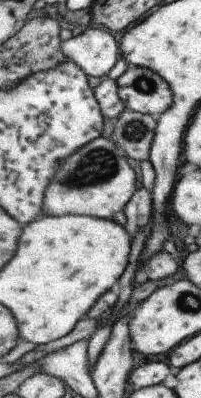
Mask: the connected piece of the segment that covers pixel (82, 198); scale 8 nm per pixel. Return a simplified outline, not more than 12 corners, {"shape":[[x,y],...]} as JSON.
{"shape":[[100,137],[60,162],[44,214],[114,218],[136,164]]}

